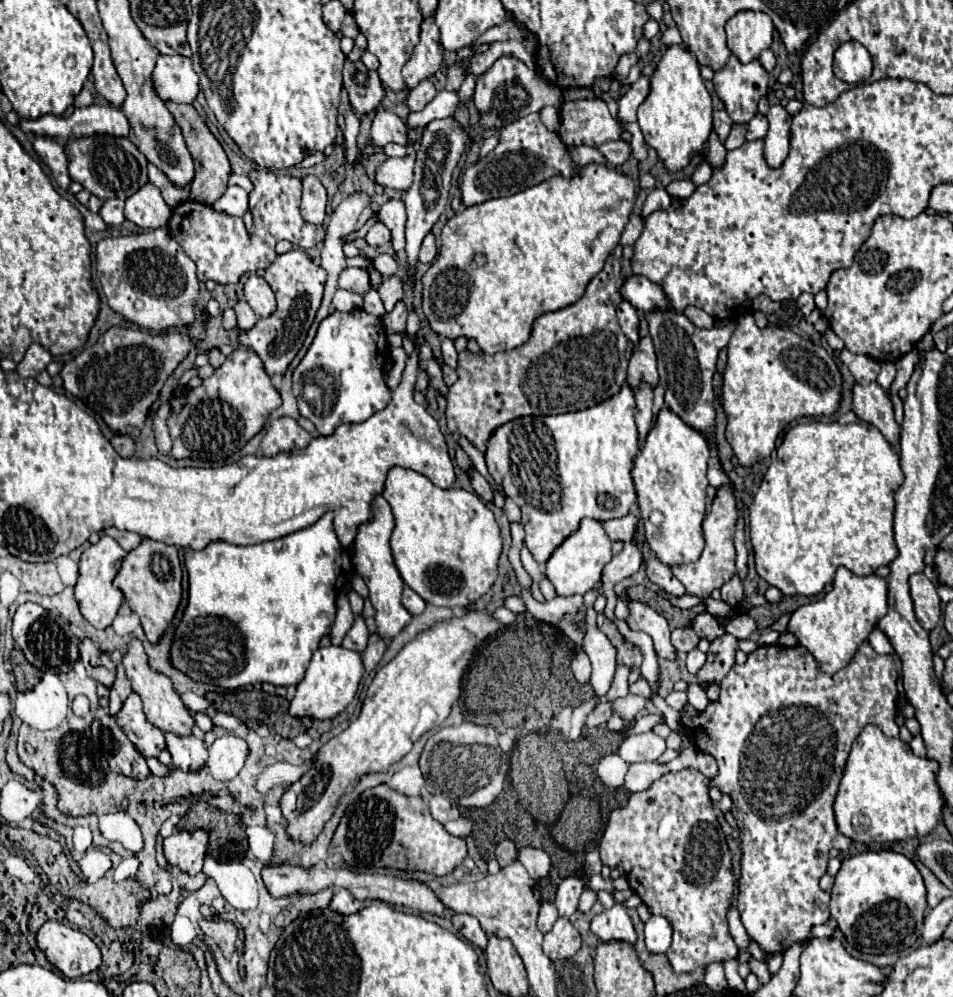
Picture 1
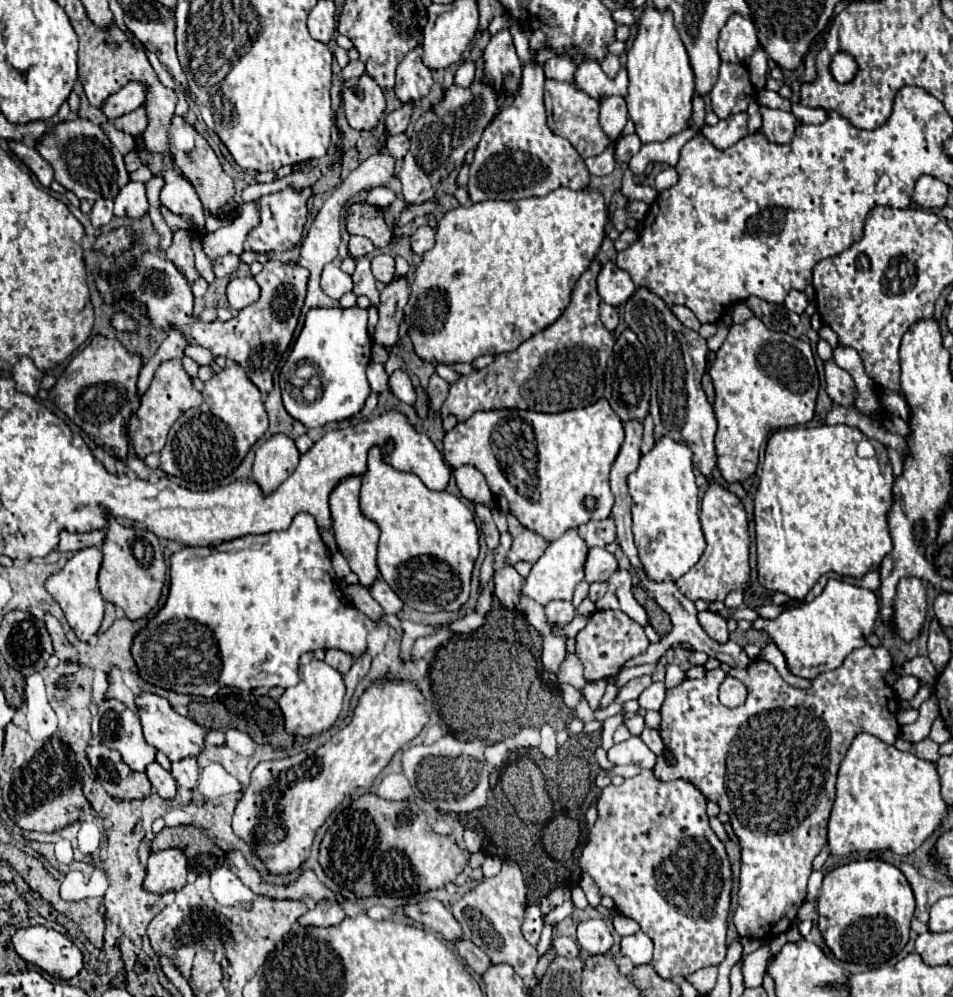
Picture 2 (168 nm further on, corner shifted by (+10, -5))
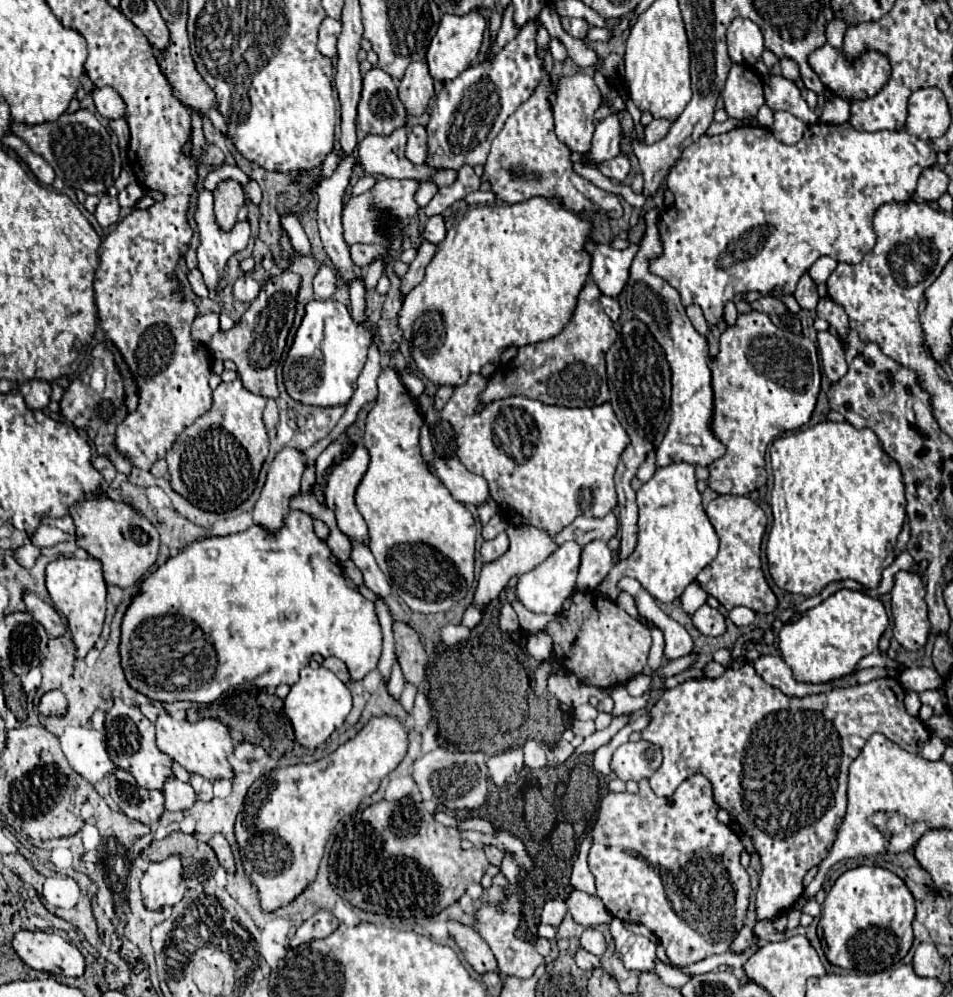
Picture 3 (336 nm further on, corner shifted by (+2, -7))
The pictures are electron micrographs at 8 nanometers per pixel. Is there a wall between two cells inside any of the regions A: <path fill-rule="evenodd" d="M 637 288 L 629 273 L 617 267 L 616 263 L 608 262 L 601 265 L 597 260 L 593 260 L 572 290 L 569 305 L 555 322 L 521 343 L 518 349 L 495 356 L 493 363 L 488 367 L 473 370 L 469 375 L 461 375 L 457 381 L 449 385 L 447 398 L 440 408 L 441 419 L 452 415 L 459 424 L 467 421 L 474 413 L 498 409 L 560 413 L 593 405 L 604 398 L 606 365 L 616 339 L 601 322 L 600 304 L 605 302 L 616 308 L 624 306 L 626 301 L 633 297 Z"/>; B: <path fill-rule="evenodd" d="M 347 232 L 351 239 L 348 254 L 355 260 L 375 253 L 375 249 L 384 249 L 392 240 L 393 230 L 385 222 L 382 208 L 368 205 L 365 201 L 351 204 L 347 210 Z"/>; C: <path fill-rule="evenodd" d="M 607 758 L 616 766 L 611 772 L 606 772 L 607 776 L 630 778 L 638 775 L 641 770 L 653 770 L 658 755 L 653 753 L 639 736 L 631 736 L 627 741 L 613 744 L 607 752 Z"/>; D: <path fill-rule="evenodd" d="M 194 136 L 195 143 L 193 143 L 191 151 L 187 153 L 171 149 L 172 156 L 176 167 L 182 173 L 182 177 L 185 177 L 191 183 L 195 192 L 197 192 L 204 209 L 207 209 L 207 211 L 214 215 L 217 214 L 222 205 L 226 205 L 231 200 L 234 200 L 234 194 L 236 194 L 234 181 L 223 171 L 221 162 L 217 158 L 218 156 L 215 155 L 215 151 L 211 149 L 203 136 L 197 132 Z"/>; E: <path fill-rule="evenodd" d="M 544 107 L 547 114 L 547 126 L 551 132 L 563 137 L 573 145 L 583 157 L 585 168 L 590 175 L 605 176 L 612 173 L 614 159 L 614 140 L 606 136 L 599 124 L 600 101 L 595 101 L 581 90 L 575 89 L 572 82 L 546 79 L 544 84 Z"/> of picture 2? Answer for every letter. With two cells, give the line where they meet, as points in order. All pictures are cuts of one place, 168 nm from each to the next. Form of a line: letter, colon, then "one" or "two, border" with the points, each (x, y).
A: two, border (602, 265), (596, 276), (597, 292), (602, 301)
B: two, border (351, 235), (365, 236), (376, 248)
C: two, border (616, 766), (634, 763), (642, 769)
D: one
E: two, border (613, 144), (609, 144), (598, 154), (588, 156), (584, 160)

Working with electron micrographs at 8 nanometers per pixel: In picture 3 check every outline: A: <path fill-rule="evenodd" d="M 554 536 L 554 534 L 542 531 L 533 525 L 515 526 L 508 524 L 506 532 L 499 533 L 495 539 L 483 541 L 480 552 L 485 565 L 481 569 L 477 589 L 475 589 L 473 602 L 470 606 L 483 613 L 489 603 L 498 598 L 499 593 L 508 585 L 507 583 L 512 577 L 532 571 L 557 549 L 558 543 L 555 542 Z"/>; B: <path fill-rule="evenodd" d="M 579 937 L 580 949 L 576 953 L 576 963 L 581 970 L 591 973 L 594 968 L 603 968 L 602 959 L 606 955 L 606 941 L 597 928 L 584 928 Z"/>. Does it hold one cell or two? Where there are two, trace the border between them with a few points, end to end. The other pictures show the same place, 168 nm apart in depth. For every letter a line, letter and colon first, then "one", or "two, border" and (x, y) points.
A: two, border (506, 532), (509, 541), (507, 548), (493, 560), (485, 562)
B: two, border (580, 948), (582, 947), (596, 954), (601, 959)

